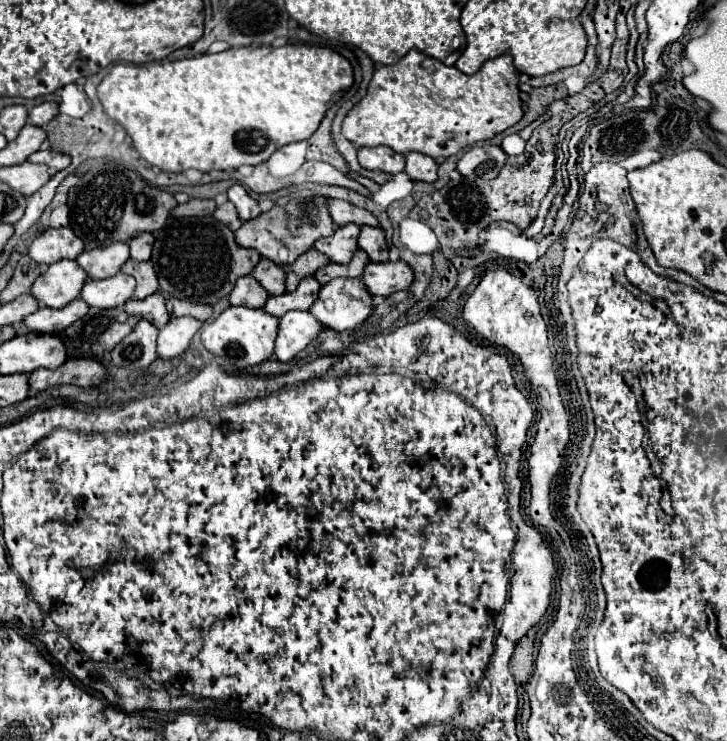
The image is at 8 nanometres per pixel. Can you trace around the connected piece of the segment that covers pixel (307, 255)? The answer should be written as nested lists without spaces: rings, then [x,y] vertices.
[[[309,249],[309,251],[305,251],[303,255],[299,255],[299,257],[295,259],[295,263],[283,267],[283,269],[285,269],[285,275],[287,275],[287,279],[285,279],[287,291],[289,291],[289,293],[295,291],[299,279],[313,275],[319,267],[323,267],[323,265],[327,265],[327,263],[329,263],[329,259],[327,259],[323,253],[315,251],[315,249]]]

